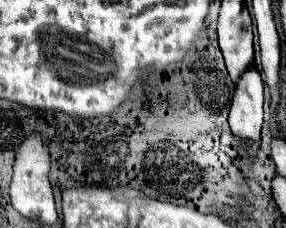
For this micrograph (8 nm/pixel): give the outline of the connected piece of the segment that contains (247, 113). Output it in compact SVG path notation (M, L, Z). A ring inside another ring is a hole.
M250 65L250 69L246 69L246 73L236 83L228 121L232 133L254 143L252 151L256 151L256 145L260 141L260 127L264 113L262 105L264 105L264 81L256 65Z

